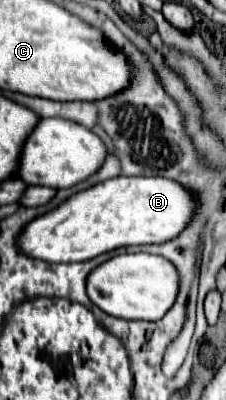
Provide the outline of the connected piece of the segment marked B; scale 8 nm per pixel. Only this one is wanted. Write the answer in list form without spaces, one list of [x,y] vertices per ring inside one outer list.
[[[115,177],[81,193],[71,195],[57,209],[33,219],[19,237],[19,247],[25,255],[51,263],[75,263],[89,261],[101,253],[129,245],[151,245],[175,239],[193,219],[197,209],[197,195],[185,185],[165,177]]]

